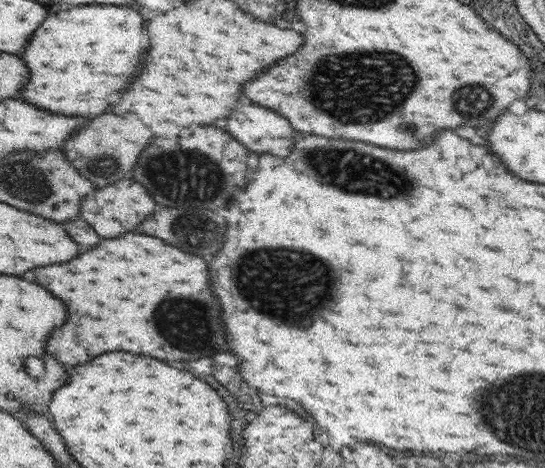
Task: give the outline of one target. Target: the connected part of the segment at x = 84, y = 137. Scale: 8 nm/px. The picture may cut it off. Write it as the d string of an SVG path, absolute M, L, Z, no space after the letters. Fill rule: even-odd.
M114 114L90 117L87 124L65 142L62 153L80 171L84 178L90 179L97 187L118 182L133 172L134 165L141 160L144 148L154 140L154 134L144 126L136 114L126 114L124 118Z

